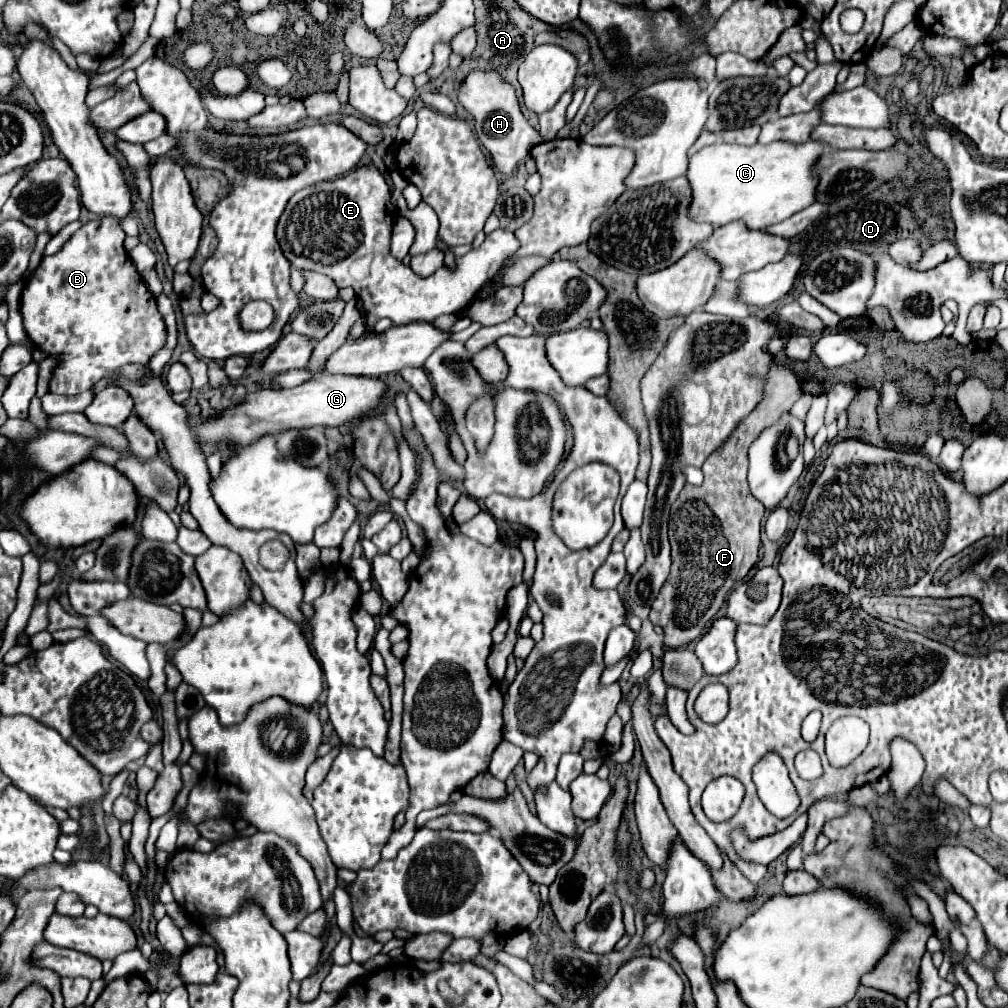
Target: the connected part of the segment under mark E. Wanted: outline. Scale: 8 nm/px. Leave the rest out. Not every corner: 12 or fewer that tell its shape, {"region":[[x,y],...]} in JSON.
{"region":[[374,165],[292,195],[276,239],[292,267],[362,299],[370,329],[460,313],[518,249],[496,229],[418,277],[388,251]]}

